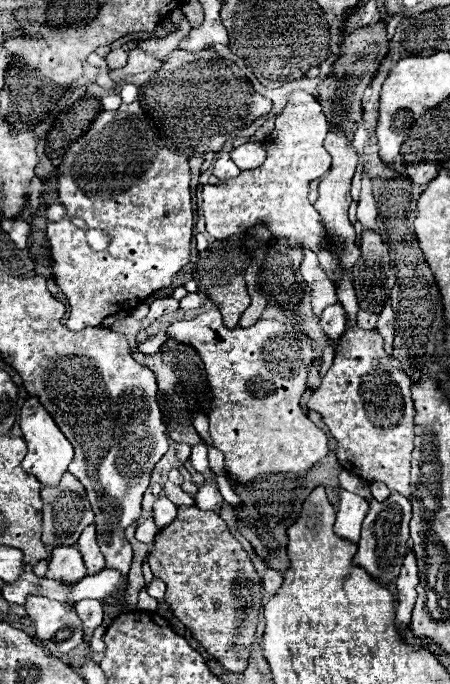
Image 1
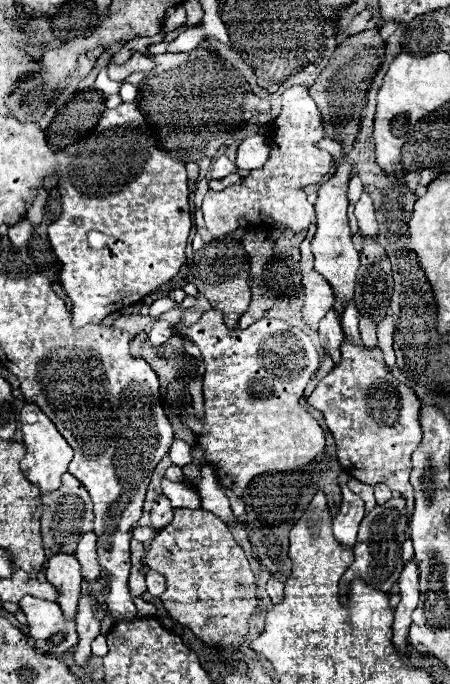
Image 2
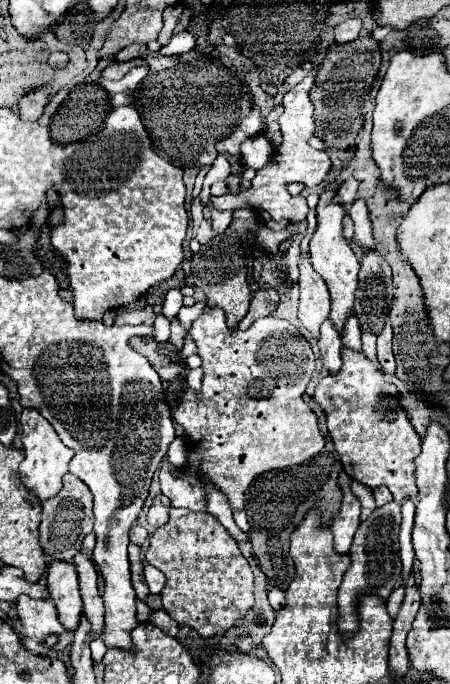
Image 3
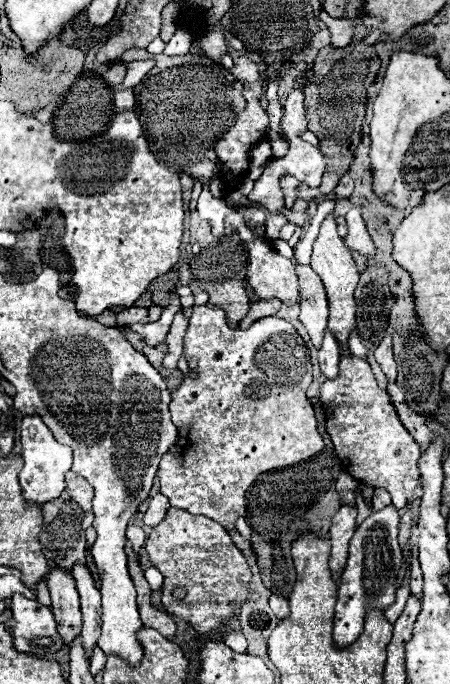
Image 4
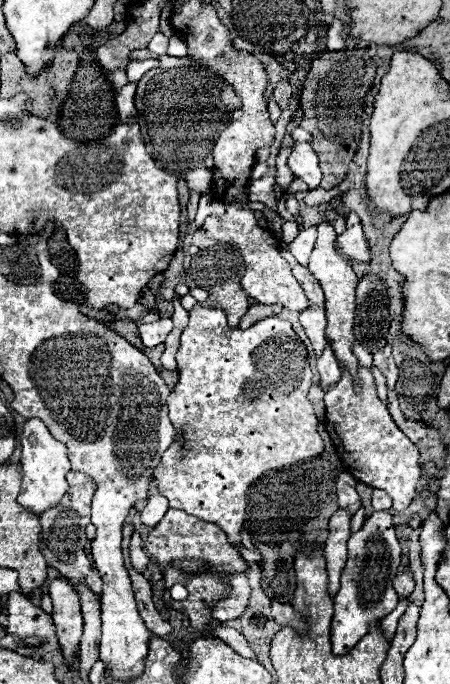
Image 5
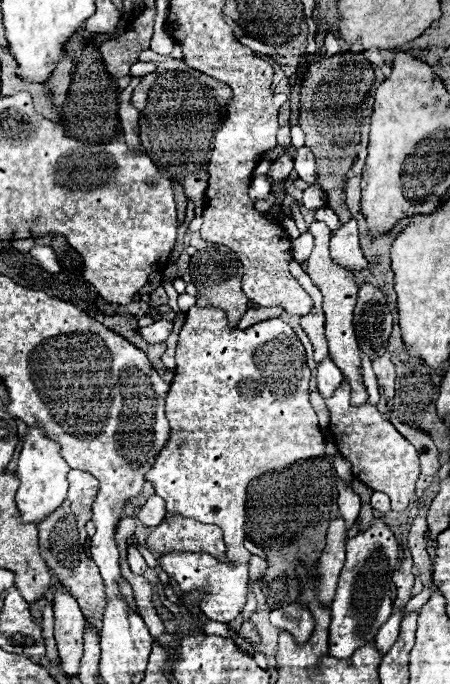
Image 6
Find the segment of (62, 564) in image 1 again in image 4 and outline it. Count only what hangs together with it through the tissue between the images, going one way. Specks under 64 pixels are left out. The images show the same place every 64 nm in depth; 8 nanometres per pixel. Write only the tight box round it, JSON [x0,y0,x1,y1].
[48,568,82,646]

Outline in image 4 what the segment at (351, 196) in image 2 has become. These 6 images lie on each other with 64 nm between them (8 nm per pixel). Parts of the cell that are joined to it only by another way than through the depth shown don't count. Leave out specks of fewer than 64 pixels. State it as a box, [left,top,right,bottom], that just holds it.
[330,176,354,198]

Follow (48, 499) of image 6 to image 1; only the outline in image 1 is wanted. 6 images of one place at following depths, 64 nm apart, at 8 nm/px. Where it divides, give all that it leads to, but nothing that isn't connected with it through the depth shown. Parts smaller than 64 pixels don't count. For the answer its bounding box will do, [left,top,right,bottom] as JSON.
[20,398,74,486]

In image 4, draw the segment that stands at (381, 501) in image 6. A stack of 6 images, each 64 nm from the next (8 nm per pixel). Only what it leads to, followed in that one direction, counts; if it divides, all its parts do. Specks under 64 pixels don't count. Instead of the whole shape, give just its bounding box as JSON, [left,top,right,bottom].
[372,488,392,510]

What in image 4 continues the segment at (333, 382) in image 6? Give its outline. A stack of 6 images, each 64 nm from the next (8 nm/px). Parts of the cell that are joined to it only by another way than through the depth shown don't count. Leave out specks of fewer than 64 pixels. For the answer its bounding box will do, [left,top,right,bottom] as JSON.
[318,330,340,380]

